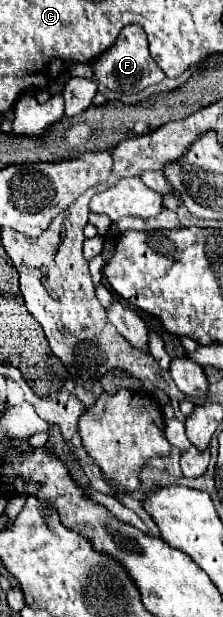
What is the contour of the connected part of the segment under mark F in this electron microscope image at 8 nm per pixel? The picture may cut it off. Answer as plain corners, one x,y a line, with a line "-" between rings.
127,25
121,31
121,37
113,45
113,49
103,53
93,63
93,73
95,73
95,81
99,81
107,89
119,91
119,93
139,93
139,91
147,89
149,85
157,85
165,79
165,73
159,69
159,65
149,55
147,35
141,29
141,25

